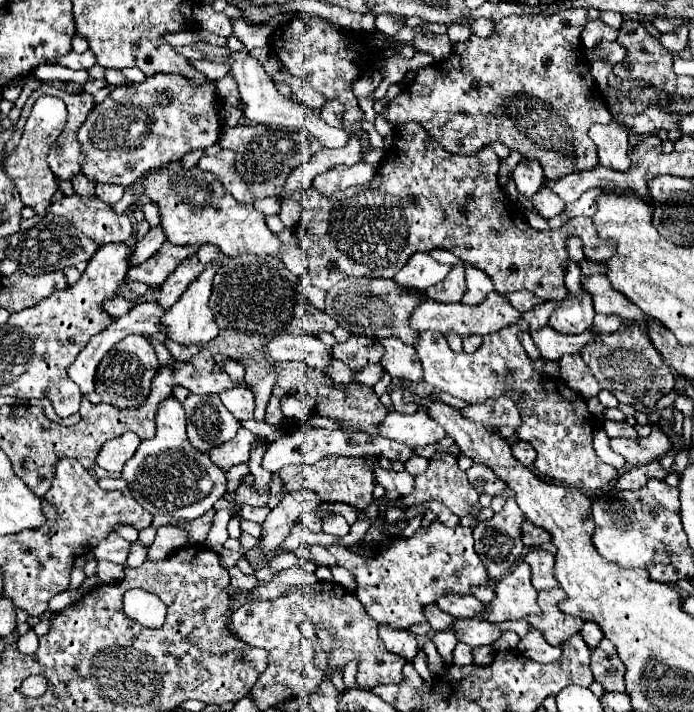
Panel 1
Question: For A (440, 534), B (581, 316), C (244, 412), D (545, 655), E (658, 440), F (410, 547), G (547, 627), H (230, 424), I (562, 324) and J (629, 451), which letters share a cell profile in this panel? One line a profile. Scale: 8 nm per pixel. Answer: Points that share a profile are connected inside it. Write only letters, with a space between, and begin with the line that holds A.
A F
B I
C
D
E J
G
H

